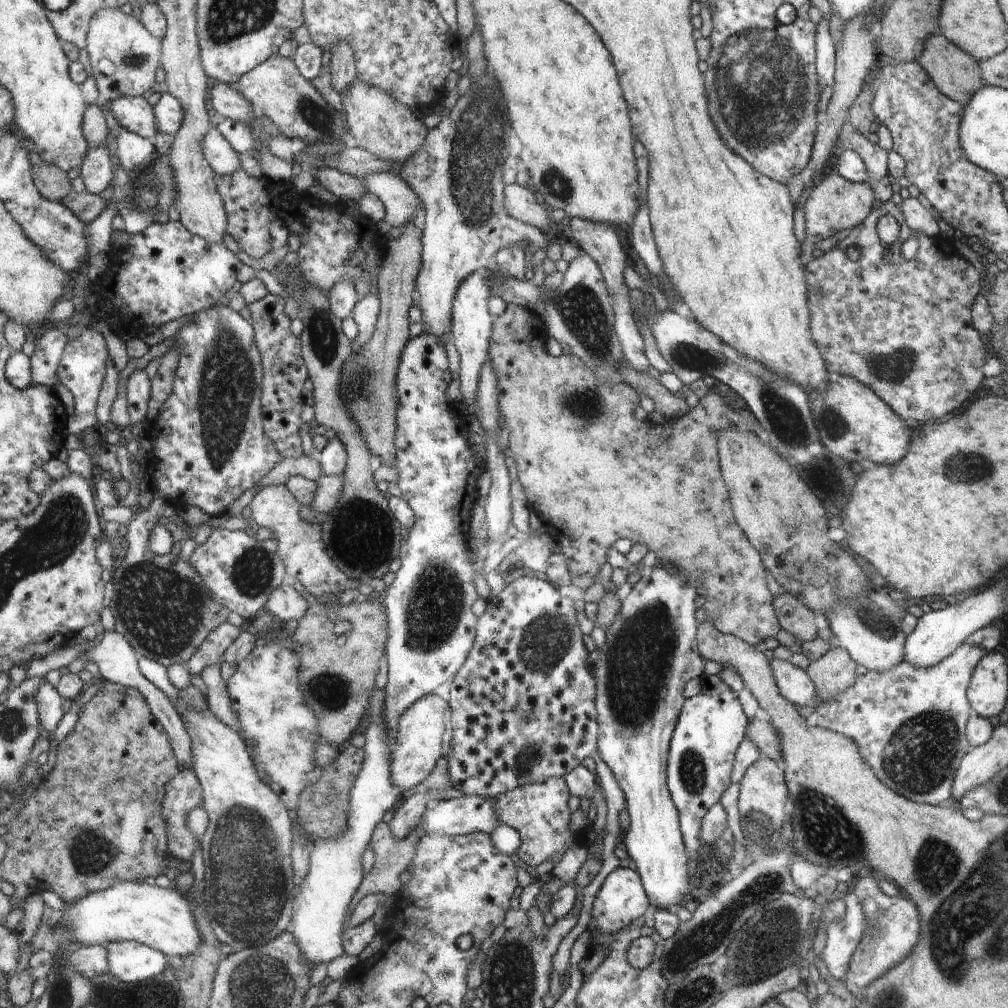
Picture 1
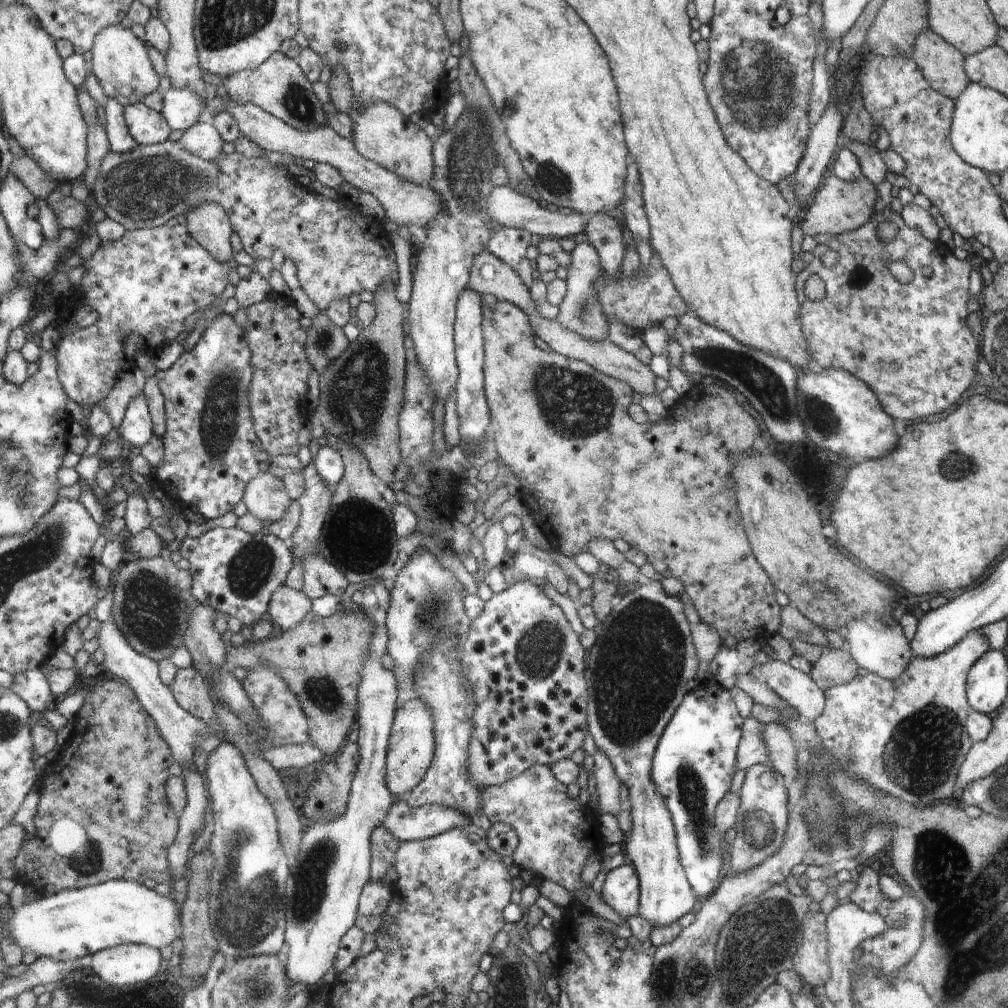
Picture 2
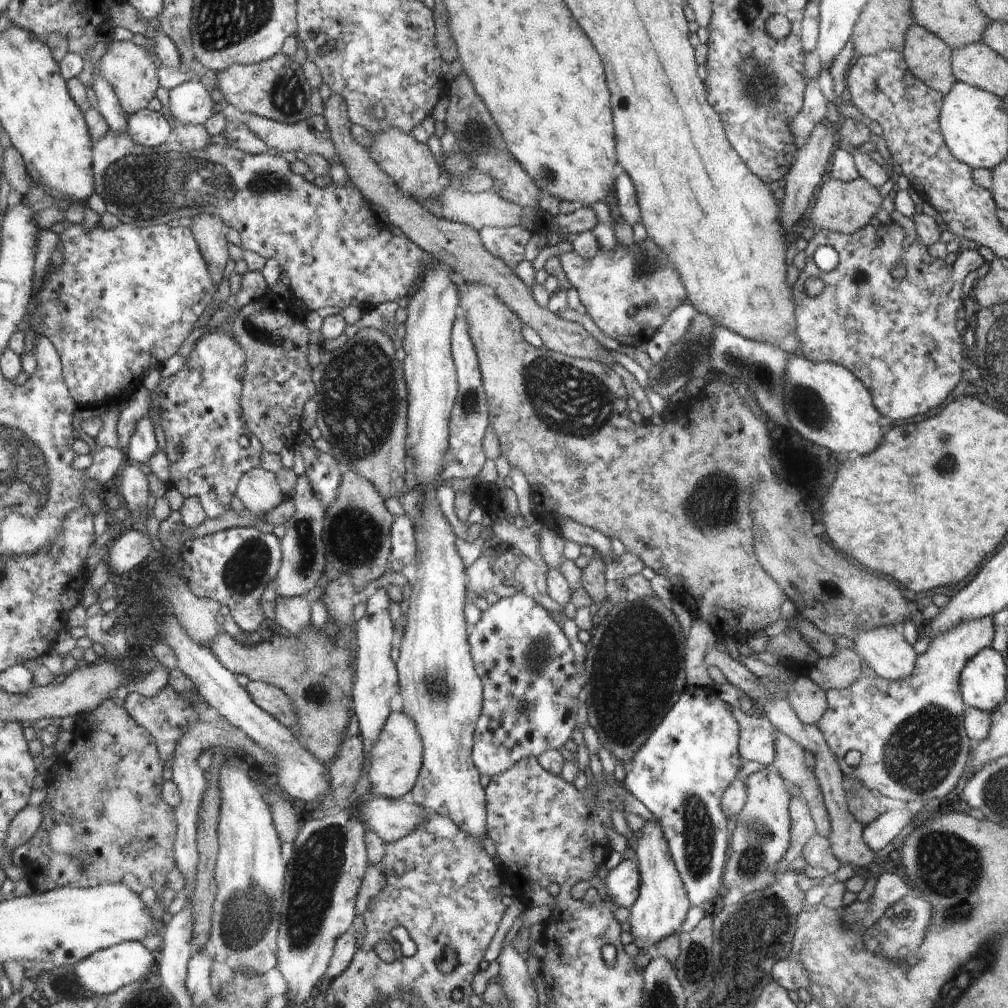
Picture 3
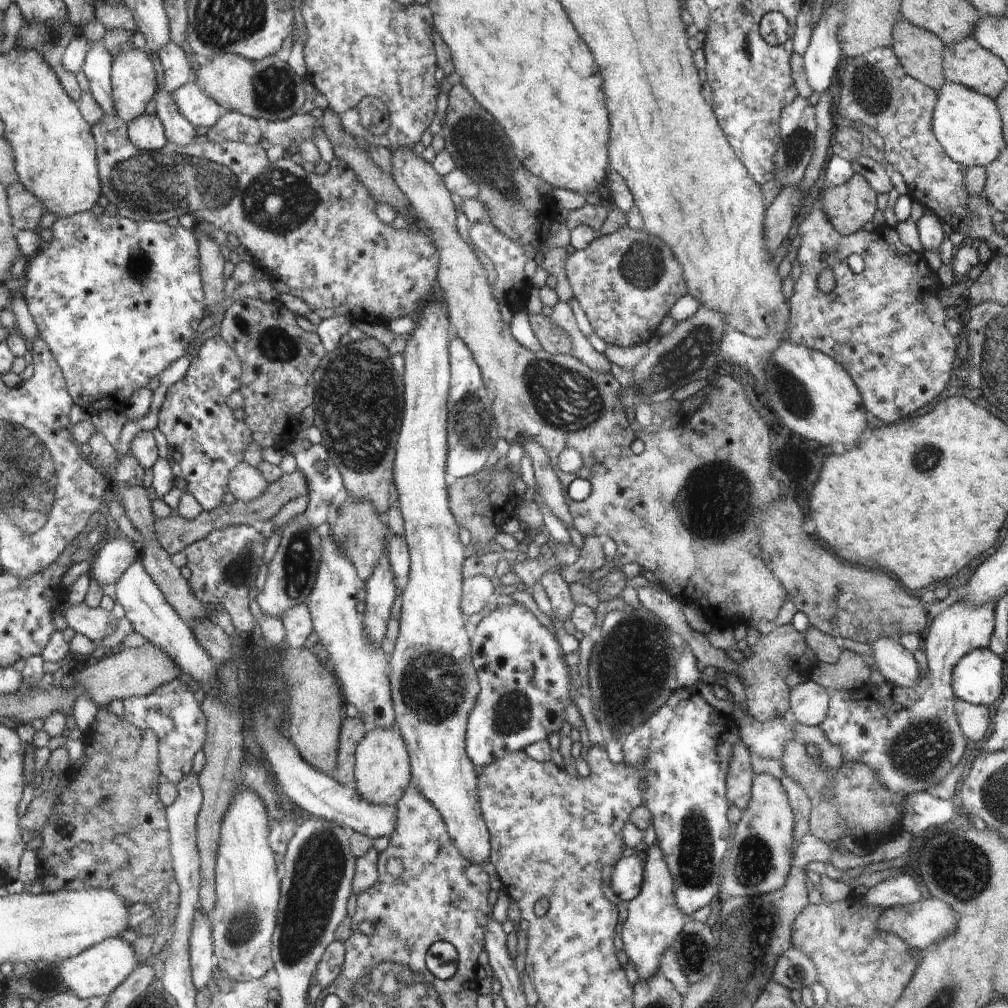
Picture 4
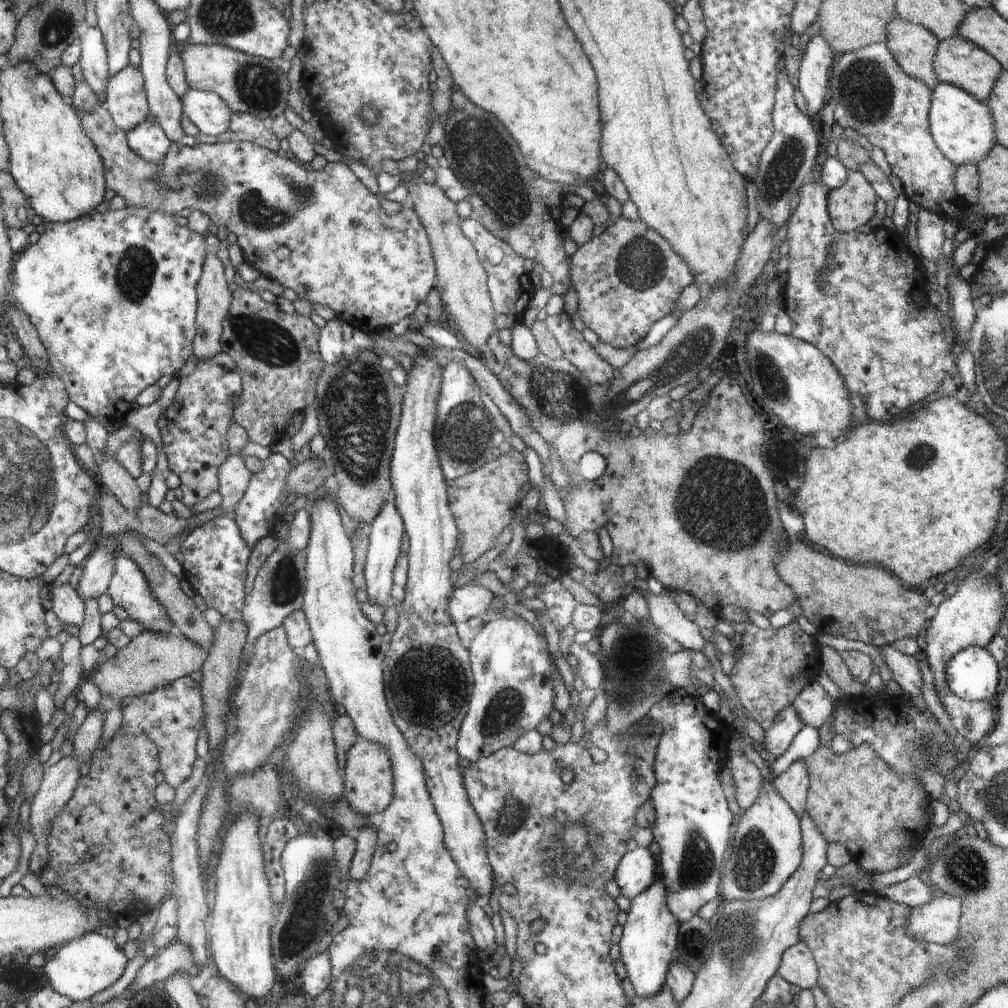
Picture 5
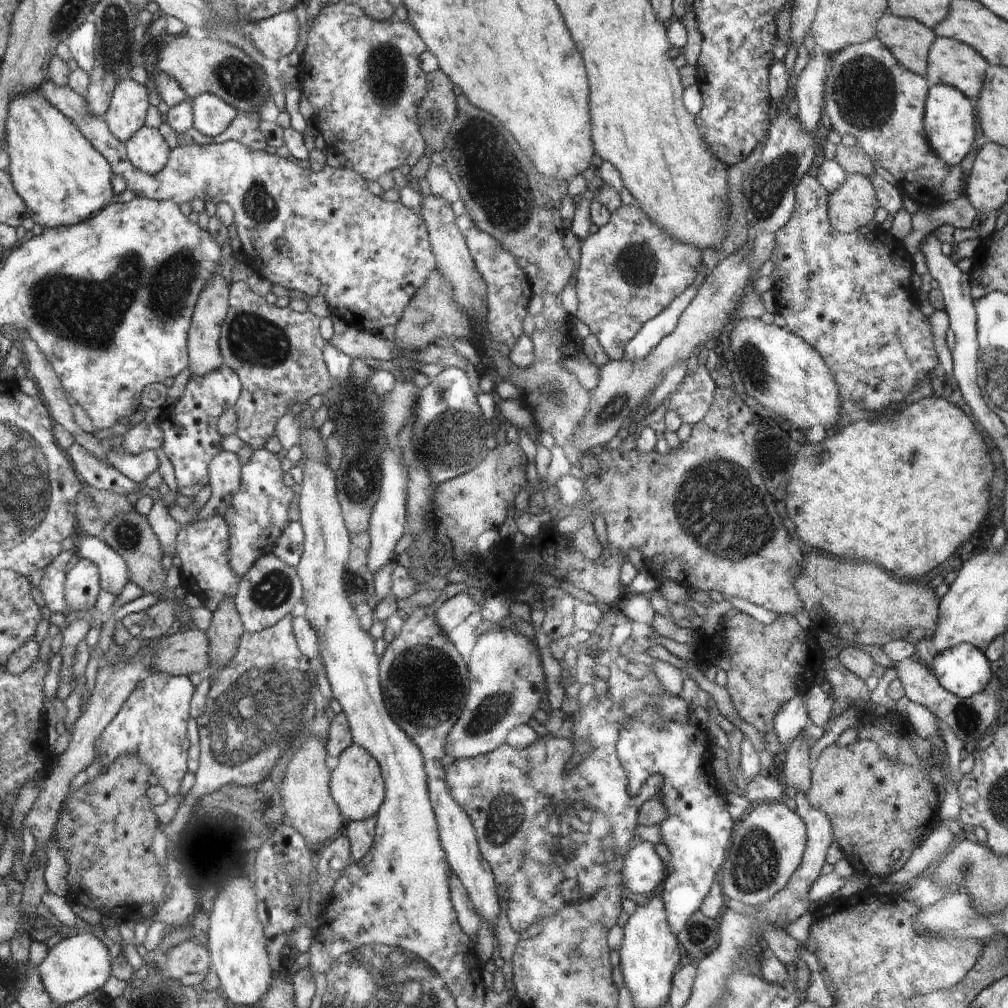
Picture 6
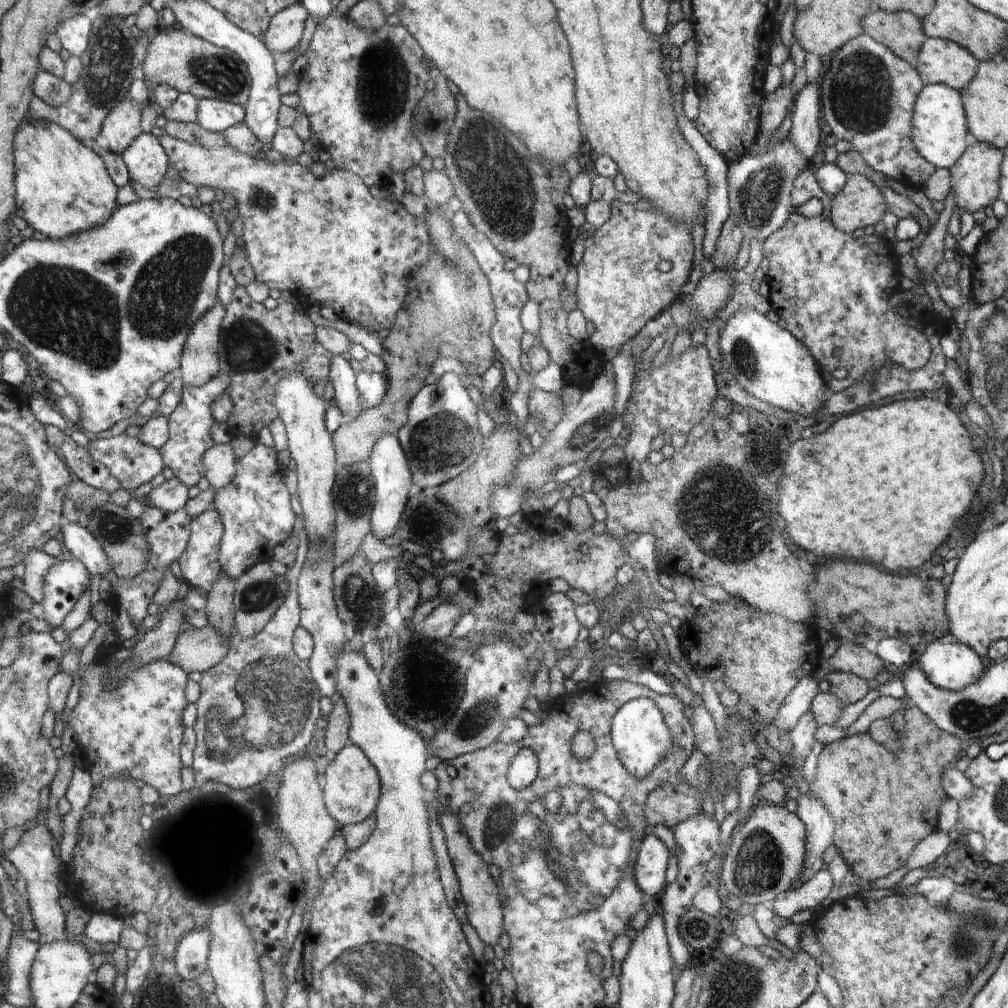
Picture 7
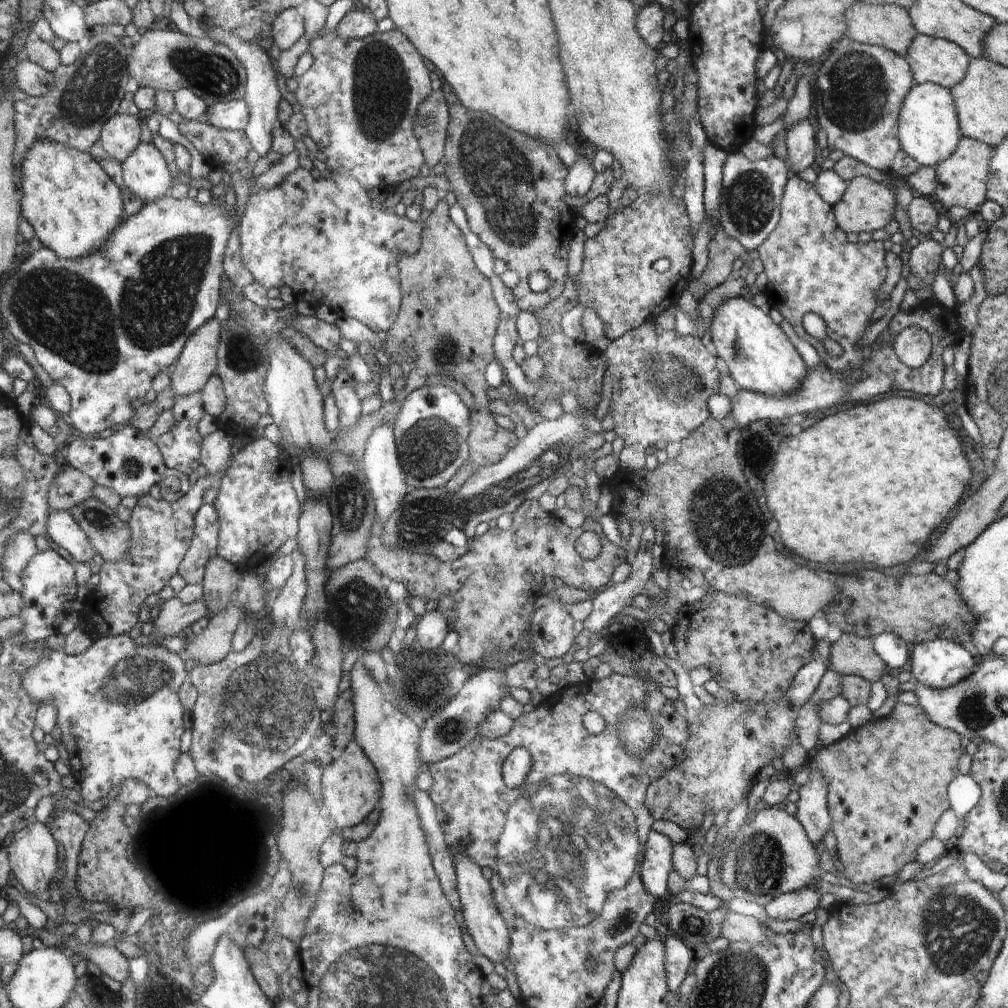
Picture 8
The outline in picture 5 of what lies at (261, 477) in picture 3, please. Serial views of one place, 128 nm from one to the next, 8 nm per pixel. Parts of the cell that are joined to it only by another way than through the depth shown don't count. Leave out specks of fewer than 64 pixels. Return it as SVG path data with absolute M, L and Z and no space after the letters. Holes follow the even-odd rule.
M232 454L231 458L220 467L222 507L226 512L234 511L247 495L251 469L246 466L244 457Z

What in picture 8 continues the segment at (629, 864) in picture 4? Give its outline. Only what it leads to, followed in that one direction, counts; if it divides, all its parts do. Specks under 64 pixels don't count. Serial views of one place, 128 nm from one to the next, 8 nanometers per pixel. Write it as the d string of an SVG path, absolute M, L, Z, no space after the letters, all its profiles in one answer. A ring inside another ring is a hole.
M652 831L647 837L647 846L642 850L644 862L640 866L640 876L643 878L643 884L648 893L651 896L656 896L656 899L663 898L668 892L666 880L668 880L668 874L672 870L672 844L673 842L670 842L668 836Z

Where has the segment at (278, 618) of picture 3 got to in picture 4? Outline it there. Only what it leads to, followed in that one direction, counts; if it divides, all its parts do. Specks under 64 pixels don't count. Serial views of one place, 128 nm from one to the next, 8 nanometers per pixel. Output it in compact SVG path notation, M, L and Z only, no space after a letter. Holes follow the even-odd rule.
M304 602L290 607L279 617L285 628L285 635L287 636L290 650L296 650L305 646L307 643L306 639L313 631L309 606Z

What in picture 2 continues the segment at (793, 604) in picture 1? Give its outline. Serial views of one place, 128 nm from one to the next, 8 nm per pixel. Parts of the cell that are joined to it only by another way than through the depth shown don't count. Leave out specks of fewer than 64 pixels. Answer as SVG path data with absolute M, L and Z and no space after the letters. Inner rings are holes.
M784 605L783 624L779 627L780 633L786 640L796 640L820 645L826 650L828 638L817 624L808 620L795 606Z

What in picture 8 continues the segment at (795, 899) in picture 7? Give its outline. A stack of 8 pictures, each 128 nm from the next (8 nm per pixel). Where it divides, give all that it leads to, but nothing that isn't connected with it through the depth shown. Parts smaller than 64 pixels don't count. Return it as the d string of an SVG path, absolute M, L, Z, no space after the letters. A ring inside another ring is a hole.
M808 888L804 891L785 893L766 904L766 914L771 920L799 920L800 917L812 912L822 905L823 897L820 890Z

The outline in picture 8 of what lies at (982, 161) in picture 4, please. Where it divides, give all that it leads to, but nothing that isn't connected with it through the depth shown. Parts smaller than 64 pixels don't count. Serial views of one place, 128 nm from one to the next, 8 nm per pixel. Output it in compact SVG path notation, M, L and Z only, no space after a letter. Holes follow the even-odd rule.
M916 83L904 100L899 115L899 142L903 152L924 167L943 163L962 142L958 106L950 90L934 83Z

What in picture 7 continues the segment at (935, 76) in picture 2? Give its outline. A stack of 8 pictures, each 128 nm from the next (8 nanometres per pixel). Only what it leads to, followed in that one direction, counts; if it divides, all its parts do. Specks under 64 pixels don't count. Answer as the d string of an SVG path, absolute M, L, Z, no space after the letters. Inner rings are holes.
M874 7L862 20L864 34L887 45L896 56L914 66L927 35L923 23L908 11L886 12Z

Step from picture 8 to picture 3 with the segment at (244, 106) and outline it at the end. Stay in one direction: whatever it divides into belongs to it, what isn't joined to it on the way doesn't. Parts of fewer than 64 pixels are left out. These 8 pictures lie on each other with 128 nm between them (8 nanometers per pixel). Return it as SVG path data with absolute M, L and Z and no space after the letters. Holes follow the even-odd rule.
M199 79L187 81L170 90L170 105L172 114L185 125L204 125L212 116L214 116L214 108L217 104L214 103L212 94L208 92L208 88L202 84Z

